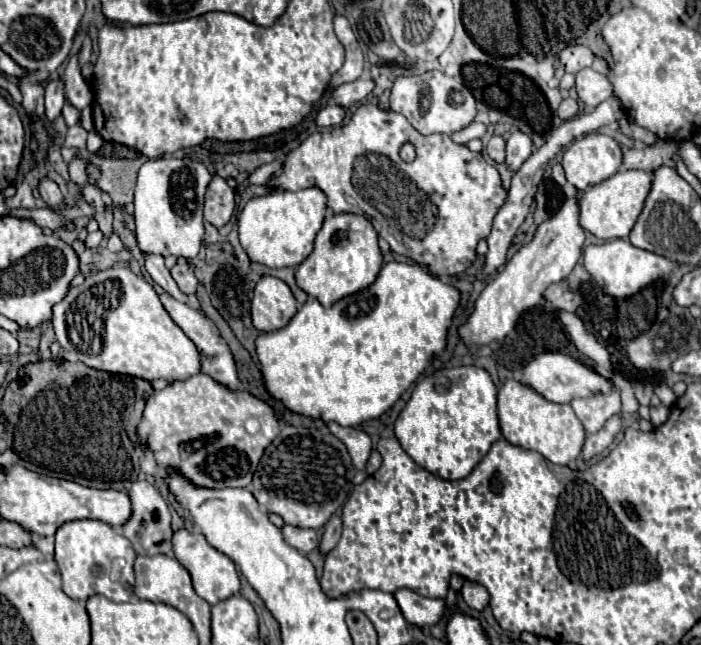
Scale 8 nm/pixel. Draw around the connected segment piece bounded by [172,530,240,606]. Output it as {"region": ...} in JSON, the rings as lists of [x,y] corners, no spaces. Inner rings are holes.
{"region":[[[178,530],[178,532],[174,532],[172,544],[174,544],[174,554],[176,554],[178,562],[192,576],[192,584],[194,584],[196,594],[202,596],[208,604],[214,606],[230,596],[240,594],[240,578],[236,572],[236,564],[226,554],[222,554],[214,546],[210,546],[202,534],[190,534],[188,530]]]}

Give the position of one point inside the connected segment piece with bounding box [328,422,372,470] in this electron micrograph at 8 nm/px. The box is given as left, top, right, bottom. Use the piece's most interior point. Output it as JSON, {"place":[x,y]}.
{"place":[359,445]}

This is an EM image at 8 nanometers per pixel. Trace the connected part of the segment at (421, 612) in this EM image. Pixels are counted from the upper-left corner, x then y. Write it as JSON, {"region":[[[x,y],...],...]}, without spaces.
{"region":[[[408,588],[396,590],[394,598],[396,598],[404,618],[414,626],[432,626],[442,618],[442,614],[446,610],[444,600],[424,598]]]}

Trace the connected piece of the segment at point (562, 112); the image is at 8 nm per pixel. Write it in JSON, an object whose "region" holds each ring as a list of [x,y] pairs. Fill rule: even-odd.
{"region":[[[566,98],[566,100],[562,100],[562,104],[560,104],[560,108],[558,108],[558,118],[560,118],[560,120],[570,120],[570,118],[576,116],[576,112],[578,112],[576,100]]]}

